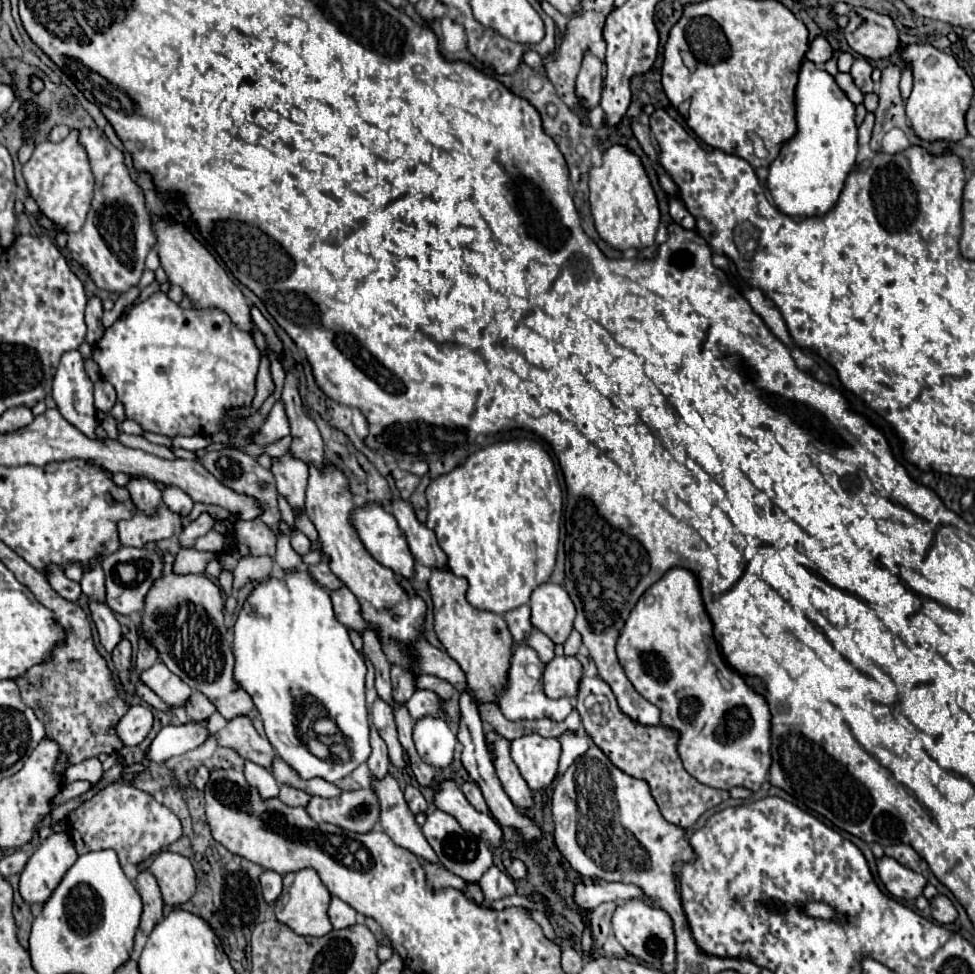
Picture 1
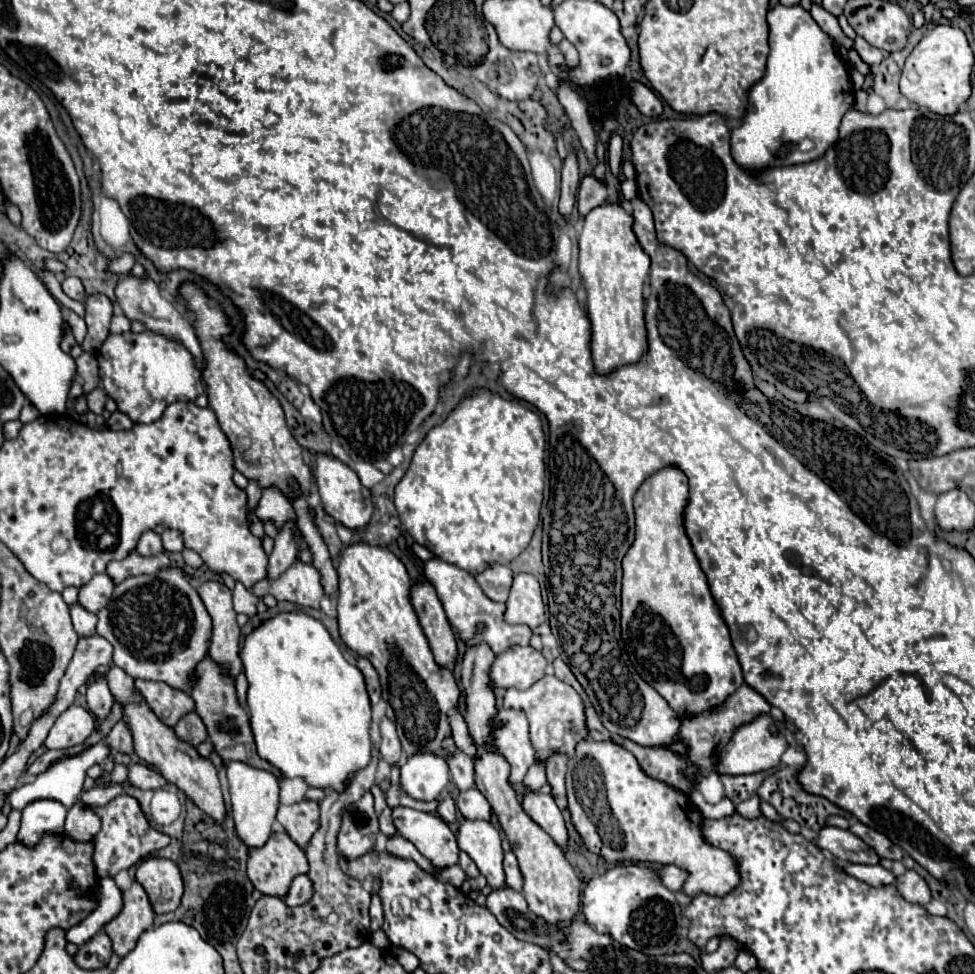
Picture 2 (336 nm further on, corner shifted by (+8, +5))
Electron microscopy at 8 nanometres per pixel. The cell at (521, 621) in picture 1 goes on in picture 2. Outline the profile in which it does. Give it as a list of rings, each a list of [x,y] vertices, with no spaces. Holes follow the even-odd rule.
[[[491,564],[491,568],[485,568],[483,572],[475,574],[475,580],[491,600],[505,602],[513,582],[513,572],[505,564]]]

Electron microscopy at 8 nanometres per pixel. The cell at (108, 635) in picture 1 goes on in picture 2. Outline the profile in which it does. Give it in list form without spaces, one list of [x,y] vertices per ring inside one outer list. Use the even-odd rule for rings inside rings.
[[[101,666],[97,668],[97,672],[101,674],[101,678],[93,684],[87,686],[87,706],[89,710],[95,714],[97,718],[97,726],[101,720],[105,720],[111,714],[111,706],[113,706],[113,696],[107,688],[107,682],[103,680],[103,674],[109,670],[109,666]]]

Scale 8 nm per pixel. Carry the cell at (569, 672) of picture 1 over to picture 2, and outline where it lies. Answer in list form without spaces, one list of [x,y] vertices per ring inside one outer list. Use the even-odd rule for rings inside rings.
[[[511,646],[507,652],[495,656],[489,678],[497,688],[525,690],[545,674],[547,660],[531,646]]]

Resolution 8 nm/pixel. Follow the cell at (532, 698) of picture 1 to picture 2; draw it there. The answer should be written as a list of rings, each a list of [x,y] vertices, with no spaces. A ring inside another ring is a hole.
[[[545,675],[527,690],[507,690],[505,708],[523,710],[529,718],[529,738],[537,756],[537,762],[545,764],[553,754],[567,754],[569,758],[575,756],[575,746],[579,740],[587,740],[587,724],[585,724],[585,710],[581,696],[554,675]]]

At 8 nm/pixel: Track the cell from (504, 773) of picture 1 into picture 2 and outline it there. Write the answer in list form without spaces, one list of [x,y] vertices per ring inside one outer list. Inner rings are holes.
[[[527,792],[523,798],[523,810],[533,822],[537,822],[555,840],[557,846],[561,846],[563,852],[567,852],[569,836],[567,836],[561,810],[557,808],[553,796],[545,796],[539,792]]]

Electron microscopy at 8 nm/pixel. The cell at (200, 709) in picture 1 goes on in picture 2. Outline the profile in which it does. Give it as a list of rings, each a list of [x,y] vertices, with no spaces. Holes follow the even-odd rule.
[[[191,712],[191,714],[183,716],[183,718],[177,722],[175,734],[177,734],[179,740],[183,740],[183,742],[187,742],[187,744],[191,744],[191,746],[195,746],[195,748],[197,748],[201,742],[207,740],[207,730],[205,730],[201,718],[197,716],[197,712]]]

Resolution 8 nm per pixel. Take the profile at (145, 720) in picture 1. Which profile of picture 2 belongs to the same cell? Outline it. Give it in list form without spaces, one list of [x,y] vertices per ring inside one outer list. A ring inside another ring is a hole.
[[[69,706],[53,724],[49,730],[49,736],[45,740],[47,748],[55,750],[67,750],[71,746],[77,746],[85,742],[95,728],[95,718],[89,714],[87,708],[81,706]]]

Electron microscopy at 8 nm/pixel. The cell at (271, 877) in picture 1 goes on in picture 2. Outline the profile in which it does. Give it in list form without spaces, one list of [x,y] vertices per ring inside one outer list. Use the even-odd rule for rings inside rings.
[[[237,760],[227,764],[227,778],[229,778],[229,794],[231,794],[231,814],[235,820],[237,836],[249,848],[259,848],[271,836],[271,826],[275,822],[275,814],[279,808],[279,782],[271,772],[253,768]]]

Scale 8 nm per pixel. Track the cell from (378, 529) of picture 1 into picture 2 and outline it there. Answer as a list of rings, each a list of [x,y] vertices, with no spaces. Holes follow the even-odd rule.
[[[315,454],[315,468],[313,476],[317,482],[317,490],[327,514],[339,520],[347,528],[363,528],[373,516],[373,502],[369,502],[369,490],[359,482],[355,470],[351,470],[345,462],[329,454]]]

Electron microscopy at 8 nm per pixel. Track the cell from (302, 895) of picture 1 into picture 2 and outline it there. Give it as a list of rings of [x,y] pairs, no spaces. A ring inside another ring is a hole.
[[[279,830],[273,832],[271,838],[259,846],[259,848],[251,848],[249,850],[249,860],[247,860],[247,876],[253,882],[253,886],[261,892],[261,894],[269,894],[269,896],[285,896],[289,890],[291,880],[297,874],[307,874],[309,872],[309,864],[307,864],[307,856],[305,852],[287,836],[287,832]]]

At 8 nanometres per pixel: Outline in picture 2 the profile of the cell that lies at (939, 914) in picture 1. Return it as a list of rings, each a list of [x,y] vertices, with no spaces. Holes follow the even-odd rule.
[[[907,870],[903,876],[897,876],[895,878],[895,888],[899,890],[899,894],[907,902],[915,902],[915,904],[925,906],[931,900],[929,886],[925,884],[925,880],[915,870]]]

